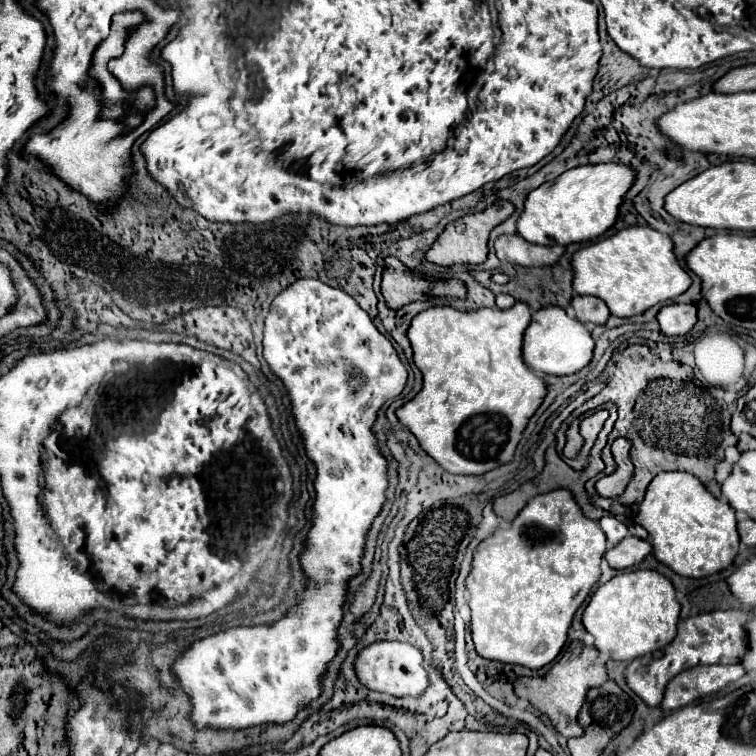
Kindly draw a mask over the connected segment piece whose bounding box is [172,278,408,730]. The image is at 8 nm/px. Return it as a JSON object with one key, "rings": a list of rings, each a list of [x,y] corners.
{"rings":[[[300,278],[298,282],[290,284],[290,288],[286,288],[286,292],[280,292],[272,306],[270,306],[270,312],[266,316],[266,322],[264,322],[264,358],[266,362],[270,364],[272,372],[282,378],[284,386],[288,388],[288,394],[290,394],[290,400],[292,400],[292,414],[296,418],[296,426],[304,438],[304,444],[306,444],[306,452],[308,456],[314,460],[316,468],[318,468],[318,476],[316,476],[316,502],[314,502],[314,512],[316,512],[316,518],[314,518],[314,526],[308,534],[308,550],[302,554],[302,566],[304,566],[304,572],[308,576],[308,588],[306,592],[302,594],[300,598],[300,604],[298,608],[294,608],[286,618],[282,618],[280,622],[276,622],[274,626],[258,626],[258,628],[232,628],[228,632],[222,632],[222,634],[216,634],[216,636],[210,636],[210,638],[204,638],[200,642],[194,642],[190,646],[188,652],[184,652],[184,656],[174,664],[172,671],[186,693],[191,696],[192,703],[192,720],[196,724],[196,728],[248,728],[248,726],[256,726],[256,724],[266,724],[266,722],[288,722],[296,716],[296,712],[302,708],[302,704],[308,704],[310,700],[318,698],[320,694],[320,676],[322,672],[326,670],[326,664],[334,658],[336,650],[338,650],[338,640],[336,640],[336,626],[342,618],[342,602],[344,602],[344,592],[346,592],[346,580],[350,580],[352,576],[356,576],[360,572],[360,556],[362,556],[362,546],[364,546],[364,538],[366,538],[366,532],[372,524],[372,520],[376,518],[376,514],[380,512],[382,504],[384,504],[384,490],[388,486],[388,480],[386,480],[386,460],[380,456],[378,448],[376,448],[376,440],[370,432],[374,420],[376,420],[376,412],[382,408],[384,402],[396,398],[404,386],[406,386],[406,378],[408,378],[408,372],[404,368],[404,364],[400,362],[394,346],[390,344],[390,340],[378,332],[378,328],[372,324],[370,316],[354,302],[352,296],[348,296],[346,292],[338,290],[338,288],[332,288],[320,280],[314,280],[314,278]]]}

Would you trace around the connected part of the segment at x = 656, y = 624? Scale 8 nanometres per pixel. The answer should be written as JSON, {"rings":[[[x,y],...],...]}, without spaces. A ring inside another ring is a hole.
{"rings":[[[634,570],[610,578],[606,584],[598,586],[598,590],[592,594],[582,616],[584,628],[596,638],[598,652],[606,654],[612,660],[634,660],[648,652],[666,648],[676,636],[678,620],[680,620],[680,602],[676,600],[676,590],[672,582],[656,570]]]}

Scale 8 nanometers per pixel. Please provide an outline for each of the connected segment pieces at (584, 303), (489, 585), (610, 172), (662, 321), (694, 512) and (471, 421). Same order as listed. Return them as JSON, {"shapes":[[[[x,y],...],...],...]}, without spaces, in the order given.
{"shapes":[[[[574,296],[572,308],[576,312],[576,318],[584,324],[604,326],[610,318],[608,306],[600,298],[594,298],[594,296]]],[[[558,488],[532,498],[508,528],[498,528],[474,550],[466,588],[470,592],[470,630],[476,652],[488,660],[500,660],[528,668],[542,668],[544,664],[552,662],[566,644],[572,616],[600,578],[600,562],[604,550],[606,536],[600,524],[584,516],[570,490]]],[[[590,164],[590,166],[578,166],[572,170],[566,170],[558,178],[544,182],[536,190],[532,190],[526,196],[524,210],[516,222],[518,234],[524,236],[526,242],[530,244],[542,244],[542,246],[552,246],[552,244],[578,244],[578,242],[588,242],[598,236],[602,236],[618,216],[618,206],[622,202],[622,196],[626,190],[632,186],[634,172],[624,166],[624,164]]],[[[668,304],[658,312],[660,330],[666,336],[688,334],[696,324],[696,304]]],[[[660,472],[648,484],[636,522],[648,530],[654,556],[686,578],[704,578],[728,568],[738,554],[734,510],[716,500],[690,472]]],[[[516,302],[508,310],[480,308],[472,312],[434,306],[414,316],[408,338],[414,350],[414,364],[424,376],[424,386],[410,402],[396,410],[396,416],[442,470],[450,474],[484,474],[512,460],[522,430],[546,396],[542,378],[522,360],[522,334],[530,318],[530,308],[522,302]]]]}

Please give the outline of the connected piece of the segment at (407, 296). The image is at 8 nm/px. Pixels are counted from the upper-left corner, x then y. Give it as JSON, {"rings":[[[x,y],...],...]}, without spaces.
{"rings":[[[386,258],[386,268],[382,274],[382,294],[386,298],[386,306],[392,310],[402,308],[414,300],[428,300],[434,296],[434,288],[430,282],[410,272],[400,260]]]}

